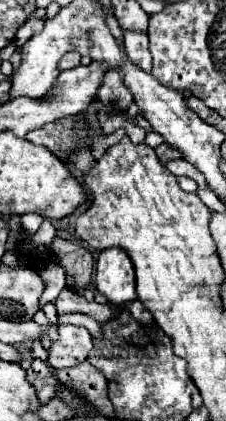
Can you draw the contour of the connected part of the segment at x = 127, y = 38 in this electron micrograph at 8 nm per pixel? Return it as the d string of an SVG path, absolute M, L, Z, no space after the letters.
M125 30L123 32L123 44L127 56L143 66L143 70L151 70L151 54L149 54L149 38L145 32L135 32L135 30Z

